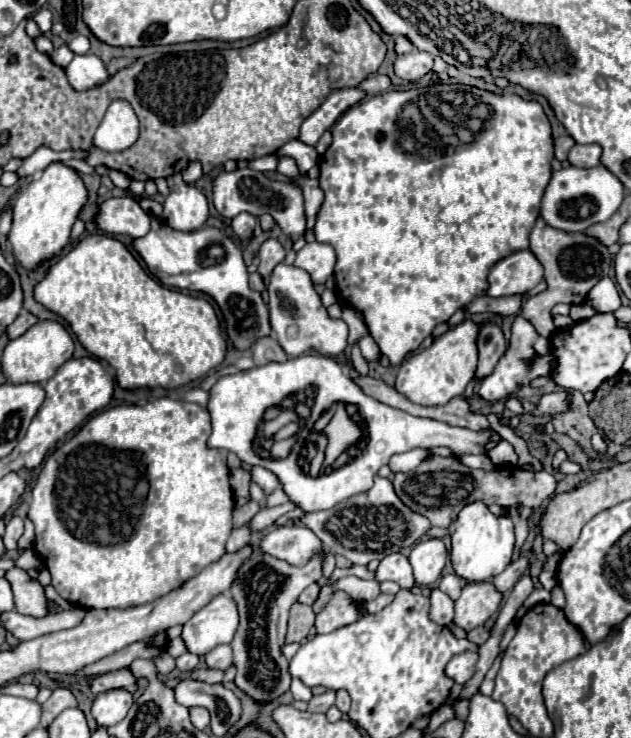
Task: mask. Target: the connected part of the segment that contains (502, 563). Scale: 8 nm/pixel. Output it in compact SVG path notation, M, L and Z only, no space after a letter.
M477 500L467 504L459 516L453 522L453 532L451 532L451 564L457 576L461 576L467 582L483 582L491 580L497 574L501 574L513 556L513 544L515 544L515 534L513 534L513 522L509 516L501 514L495 516L485 502Z

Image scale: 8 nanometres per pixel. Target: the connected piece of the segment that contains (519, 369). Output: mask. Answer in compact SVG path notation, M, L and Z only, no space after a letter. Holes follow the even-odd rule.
M517 316L515 322L513 322L513 334L511 334L511 346L507 348L507 352L503 354L503 358L499 360L499 366L493 370L491 376L487 376L483 382L481 382L481 388L477 390L477 394L483 398L483 400L503 400L507 394L511 394L517 386L527 386L531 378L535 376L549 376L549 372L553 370L555 366L555 358L551 354L547 356L537 356L533 352L533 342L537 338L537 330L535 326L531 326L531 322L527 322L523 316ZM527 358L535 358L535 364L531 368L525 366L525 360Z

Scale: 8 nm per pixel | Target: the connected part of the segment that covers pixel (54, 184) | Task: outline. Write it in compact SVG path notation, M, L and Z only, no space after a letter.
M61 162L49 164L39 178L31 180L31 184L17 196L13 204L13 226L7 238L17 262L25 270L35 272L43 262L59 256L69 242L71 228L85 202L87 188L77 172Z

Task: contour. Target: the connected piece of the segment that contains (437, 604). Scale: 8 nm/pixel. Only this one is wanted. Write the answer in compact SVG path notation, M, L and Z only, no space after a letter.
M439 588L431 590L429 600L431 600L431 618L441 626L449 626L453 622L455 602L447 594L443 594Z

